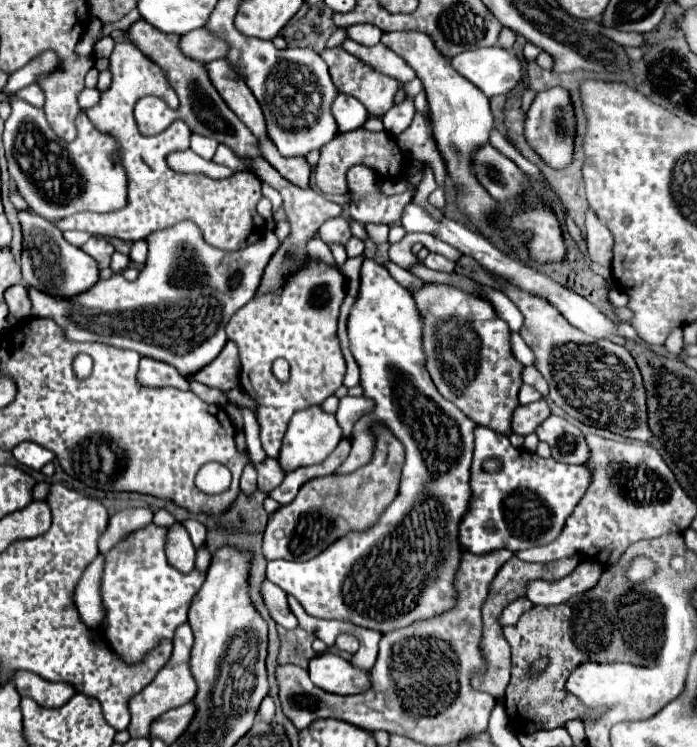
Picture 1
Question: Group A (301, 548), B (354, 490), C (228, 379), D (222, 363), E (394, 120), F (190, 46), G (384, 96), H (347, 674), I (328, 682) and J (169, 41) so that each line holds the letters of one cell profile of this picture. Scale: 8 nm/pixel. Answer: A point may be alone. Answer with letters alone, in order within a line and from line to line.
A B
C D
E
F
G
H I
J

